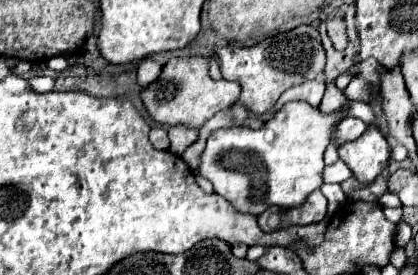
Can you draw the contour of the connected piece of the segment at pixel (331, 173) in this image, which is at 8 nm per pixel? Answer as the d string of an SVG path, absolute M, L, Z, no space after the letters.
M336 161L334 165L328 165L324 171L322 171L322 179L324 183L342 183L346 181L348 177L352 175L352 171L348 169L348 165L344 161Z

